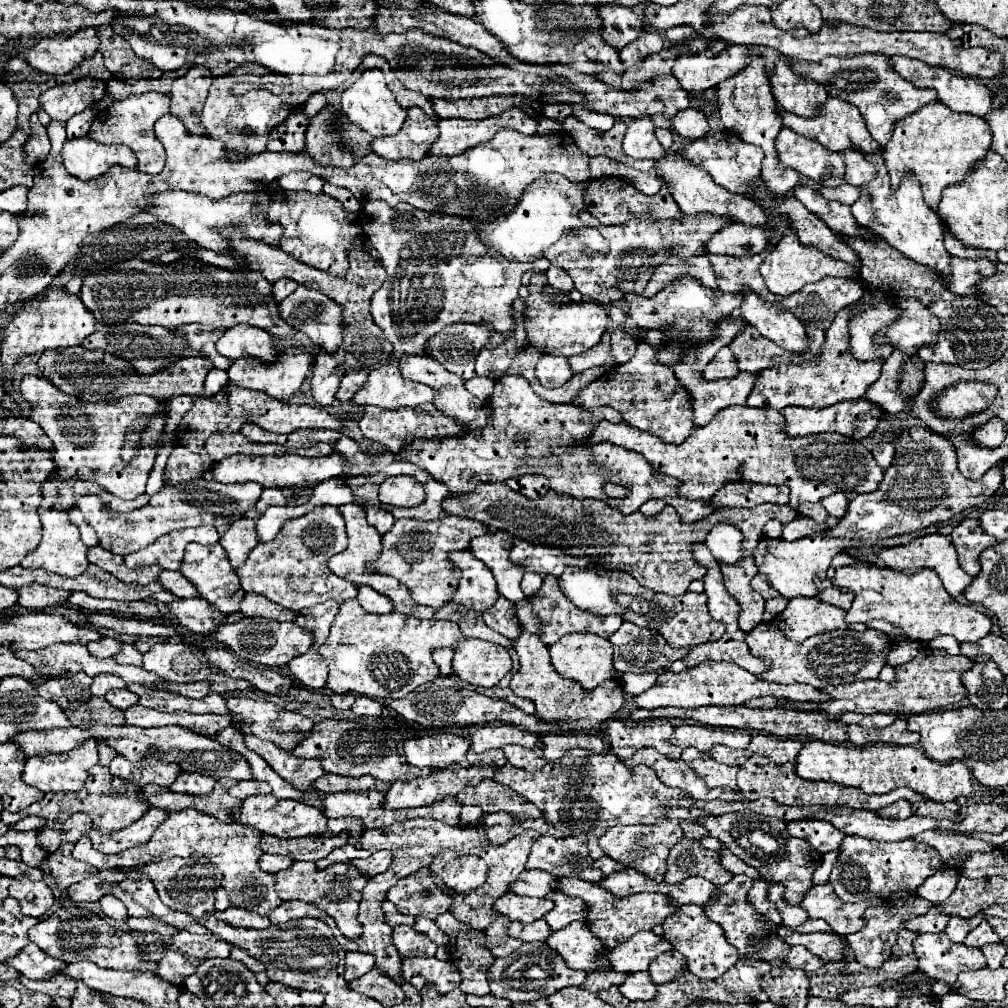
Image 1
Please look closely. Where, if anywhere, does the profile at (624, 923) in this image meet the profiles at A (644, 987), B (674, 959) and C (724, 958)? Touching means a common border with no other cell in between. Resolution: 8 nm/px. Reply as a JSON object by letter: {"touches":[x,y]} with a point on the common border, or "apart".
{"A":"apart","B":"apart","C":{"touches":[669,916]}}

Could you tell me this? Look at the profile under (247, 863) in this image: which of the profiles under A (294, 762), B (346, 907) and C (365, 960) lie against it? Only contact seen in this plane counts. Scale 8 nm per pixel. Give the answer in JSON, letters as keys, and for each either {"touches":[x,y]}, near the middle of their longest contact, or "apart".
{"A":"apart","B":{"touches":[275,889]},"C":"apart"}

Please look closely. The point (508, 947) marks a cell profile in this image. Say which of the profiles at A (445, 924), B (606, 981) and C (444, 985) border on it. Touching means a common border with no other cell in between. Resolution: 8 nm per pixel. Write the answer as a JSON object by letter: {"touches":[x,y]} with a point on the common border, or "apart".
{"A":{"touches":[486,945]},"B":"apart","C":"apart"}

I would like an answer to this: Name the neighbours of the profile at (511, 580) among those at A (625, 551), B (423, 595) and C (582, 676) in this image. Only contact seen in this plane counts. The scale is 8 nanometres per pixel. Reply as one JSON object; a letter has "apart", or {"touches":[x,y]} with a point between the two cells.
{"A":{"touches":[505,531]},"B":{"touches":[477,536]},"C":"apart"}

